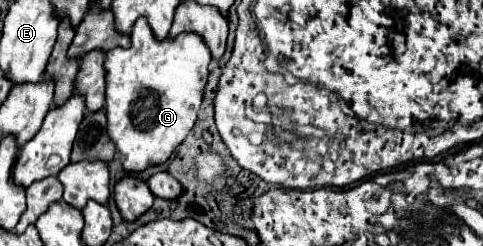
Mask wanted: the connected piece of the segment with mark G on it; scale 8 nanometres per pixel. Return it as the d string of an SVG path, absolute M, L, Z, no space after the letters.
M146 19L134 23L128 49L118 47L106 53L106 133L116 145L122 169L128 175L168 161L172 151L186 139L202 105L208 65L210 49L198 35L178 35L178 39L158 43Z

